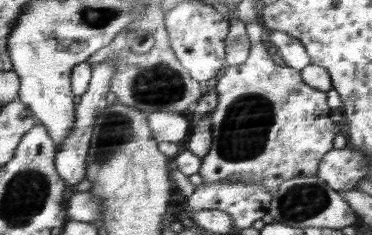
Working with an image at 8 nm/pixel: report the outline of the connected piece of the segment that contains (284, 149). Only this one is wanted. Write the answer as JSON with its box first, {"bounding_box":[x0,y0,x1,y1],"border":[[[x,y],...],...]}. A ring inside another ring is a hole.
{"bounding_box":[199,22,338,194],"border":[[[261,22],[245,25],[250,40],[250,53],[243,64],[230,66],[219,75],[215,87],[218,93],[216,108],[210,113],[212,119],[212,142],[210,150],[204,155],[199,170],[204,183],[228,180],[234,176],[243,184],[260,184],[270,194],[278,186],[296,176],[314,176],[318,173],[320,162],[332,150],[332,140],[338,134],[338,124],[318,122],[324,116],[330,116],[326,106],[326,91],[308,86],[302,76],[290,66],[278,66],[266,46],[262,44],[264,26]]]}

